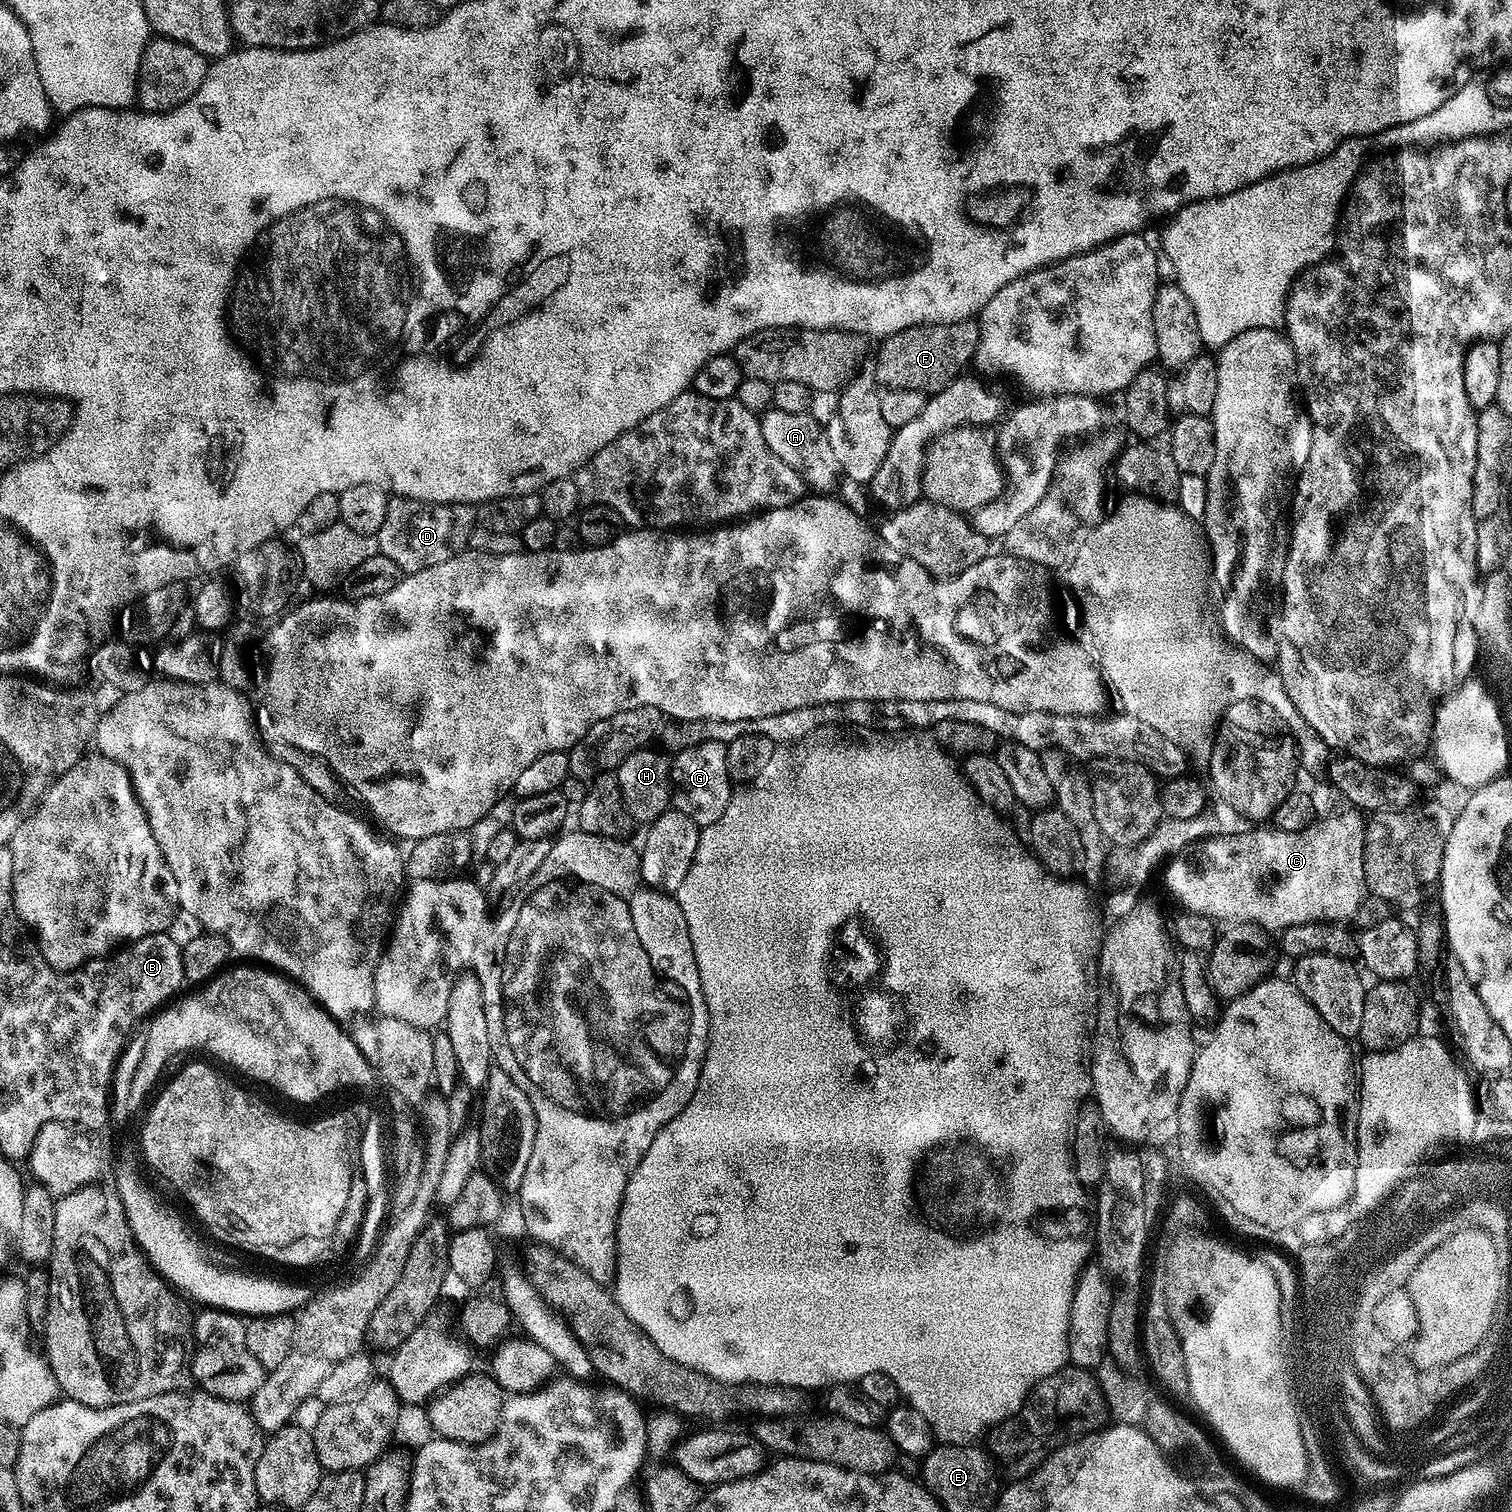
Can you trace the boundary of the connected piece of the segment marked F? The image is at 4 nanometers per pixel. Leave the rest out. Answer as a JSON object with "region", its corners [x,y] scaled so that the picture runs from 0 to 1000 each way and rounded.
{"region":[[[645,211],[628,214],[608,214],[591,222],[584,223],[582,233],[578,235],[579,253],[583,257],[622,259],[638,245],[648,229],[648,215]]]}

